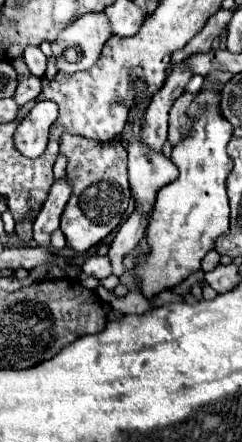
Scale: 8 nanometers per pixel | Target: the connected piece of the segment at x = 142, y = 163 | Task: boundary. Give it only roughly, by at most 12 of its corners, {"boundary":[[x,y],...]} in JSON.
{"boundary":[[140,93],[132,113],[128,173],[136,205],[152,213],[158,189],[178,167],[140,143],[150,99]]}

